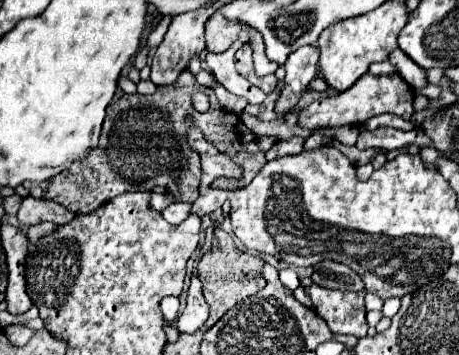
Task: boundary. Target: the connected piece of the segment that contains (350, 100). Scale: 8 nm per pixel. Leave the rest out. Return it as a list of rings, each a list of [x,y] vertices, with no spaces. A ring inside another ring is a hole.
[[[365,74],[349,90],[339,92],[337,96],[327,96],[327,98],[315,100],[307,108],[303,108],[297,116],[299,116],[299,124],[303,128],[309,128],[309,130],[335,128],[335,126],[345,126],[345,124],[349,124],[349,126],[363,126],[369,118],[385,114],[385,112],[397,114],[403,120],[411,120],[411,116],[415,112],[413,110],[413,96],[415,96],[413,88],[399,74],[389,74],[389,76]]]

